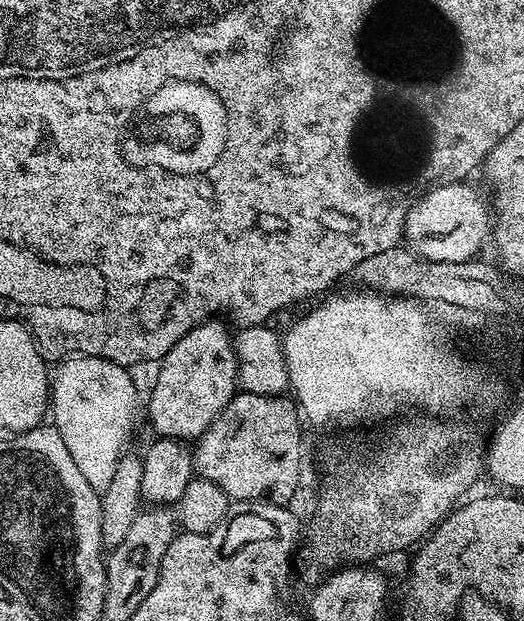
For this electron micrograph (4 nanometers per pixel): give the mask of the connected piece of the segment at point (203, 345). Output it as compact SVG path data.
M217 320L202 322L187 332L187 336L161 359L156 370L157 379L149 394L149 422L154 435L162 438L200 438L239 390L235 342Z

